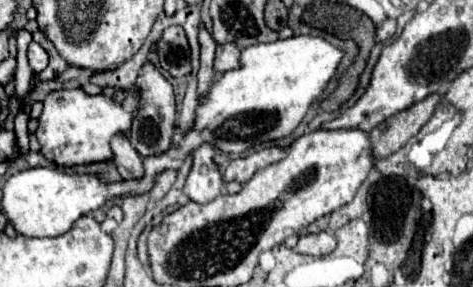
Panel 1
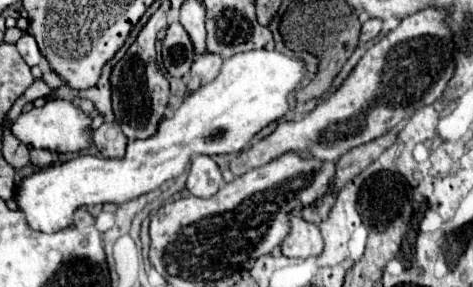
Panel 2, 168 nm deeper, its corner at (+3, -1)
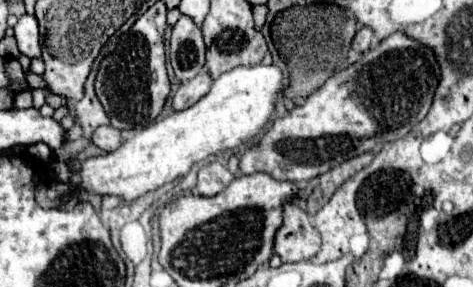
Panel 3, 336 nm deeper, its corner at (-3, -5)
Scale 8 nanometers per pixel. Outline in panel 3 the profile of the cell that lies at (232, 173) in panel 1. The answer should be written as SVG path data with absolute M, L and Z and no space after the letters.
M394 33L382 39L378 47L366 51L356 63L334 73L302 105L276 119L256 145L244 149L240 171L244 175L260 171L276 181L306 183L346 159L372 151L384 141L402 139L426 117L438 79L440 69L432 51L404 33Z

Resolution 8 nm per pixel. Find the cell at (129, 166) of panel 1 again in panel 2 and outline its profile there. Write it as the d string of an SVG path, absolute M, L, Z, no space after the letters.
M104 123L94 131L94 145L108 159L122 159L126 153L126 135L118 123Z

